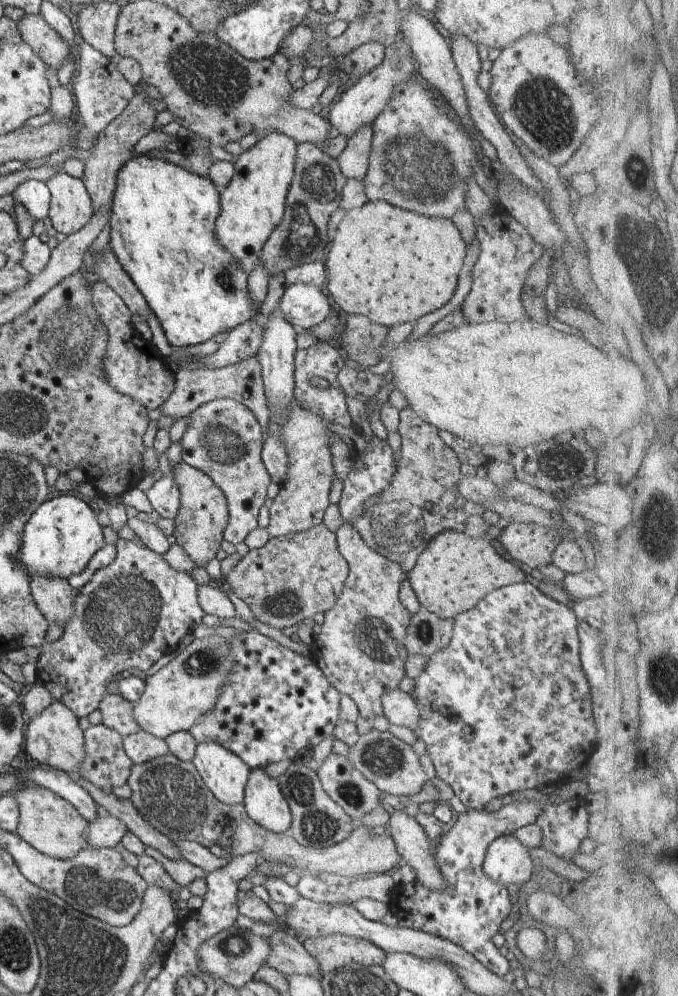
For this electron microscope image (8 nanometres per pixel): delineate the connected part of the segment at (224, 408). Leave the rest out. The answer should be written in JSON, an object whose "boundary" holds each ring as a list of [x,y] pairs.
{"boundary":[[[222,397],[199,406],[190,414],[190,426],[181,438],[181,460],[205,472],[225,494],[229,521],[223,539],[234,545],[244,543],[248,532],[258,528],[258,514],[266,500],[271,476],[261,459],[260,424],[242,402]]]}

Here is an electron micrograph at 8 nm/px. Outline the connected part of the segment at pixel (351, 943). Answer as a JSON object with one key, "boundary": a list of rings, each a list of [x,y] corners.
{"boundary":[[[328,934],[327,937],[307,938],[304,942],[316,962],[319,962],[321,975],[350,963],[364,965],[380,979],[386,975],[381,964],[387,952],[369,940]]]}

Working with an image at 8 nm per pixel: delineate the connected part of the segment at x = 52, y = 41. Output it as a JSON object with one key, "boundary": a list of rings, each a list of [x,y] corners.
{"boundary":[[[40,13],[26,14],[17,25],[23,42],[27,42],[32,47],[46,66],[58,70],[72,53],[66,41],[48,25]]]}

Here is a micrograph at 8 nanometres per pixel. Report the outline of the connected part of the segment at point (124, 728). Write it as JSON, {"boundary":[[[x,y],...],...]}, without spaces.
{"boundary":[[[106,694],[98,708],[102,712],[102,724],[117,730],[123,737],[137,733],[141,728],[133,717],[134,707],[132,701],[126,700],[120,694]]]}

